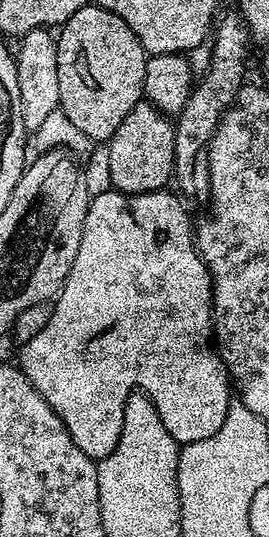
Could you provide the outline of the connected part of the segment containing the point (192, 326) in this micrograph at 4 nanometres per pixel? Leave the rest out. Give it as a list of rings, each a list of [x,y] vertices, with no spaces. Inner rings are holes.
[[[111,188],[105,194],[90,200],[87,219],[83,223],[83,239],[79,239],[79,252],[75,255],[75,263],[71,263],[67,279],[61,284],[61,292],[52,302],[51,319],[45,324],[43,331],[37,332],[30,342],[22,344],[19,349],[19,368],[25,374],[25,378],[33,384],[35,391],[39,391],[39,395],[43,395],[43,399],[53,408],[55,415],[59,415],[65,430],[69,432],[71,439],[75,439],[75,447],[79,447],[83,455],[98,463],[107,455],[111,455],[111,451],[115,451],[119,443],[125,404],[129,402],[132,393],[140,391],[148,395],[155,411],[159,411],[159,419],[163,419],[163,427],[171,431],[178,446],[190,445],[215,435],[219,427],[222,427],[231,404],[231,378],[225,370],[221,356],[217,354],[217,346],[213,340],[213,280],[207,271],[205,261],[197,253],[194,222],[189,222],[189,213],[181,206],[182,198],[176,192],[169,192],[118,193],[116,189]]]

